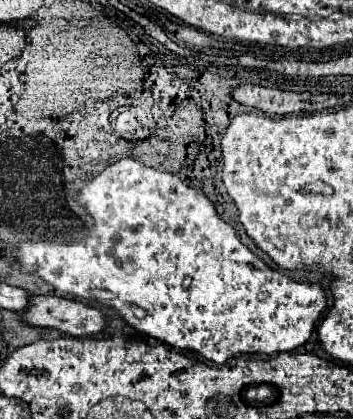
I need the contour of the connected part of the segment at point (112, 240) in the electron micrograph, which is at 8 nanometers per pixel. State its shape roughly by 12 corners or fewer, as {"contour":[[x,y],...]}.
{"contour":[[125,157],[83,241],[21,243],[55,289],[219,365],[327,307],[179,177]]}

